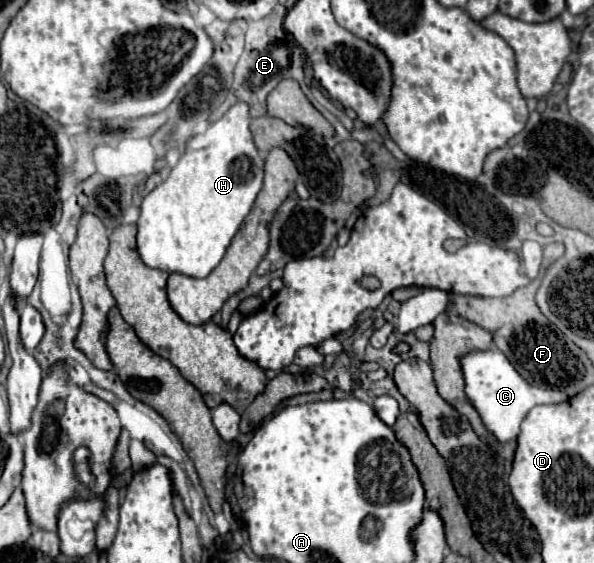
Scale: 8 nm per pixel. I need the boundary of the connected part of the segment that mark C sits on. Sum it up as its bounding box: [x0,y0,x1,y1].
[461,349,567,443]

